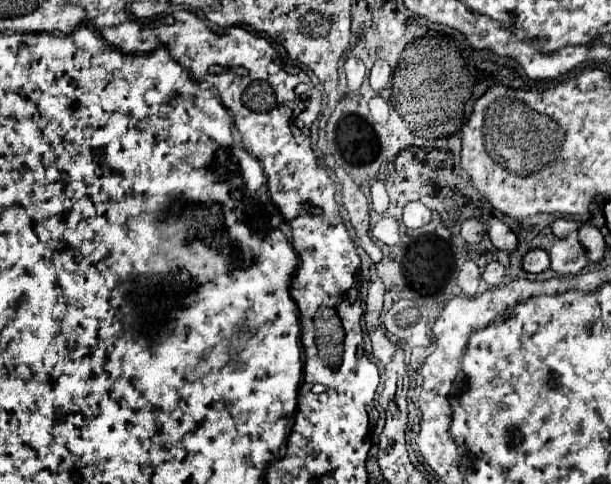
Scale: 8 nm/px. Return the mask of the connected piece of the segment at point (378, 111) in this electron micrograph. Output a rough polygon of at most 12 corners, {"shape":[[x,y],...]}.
{"shape":[[382,96],[370,100],[370,114],[378,124],[386,124],[390,106]]}

